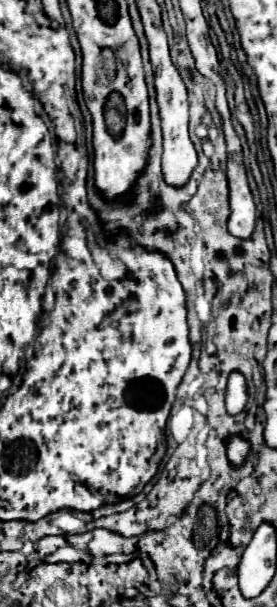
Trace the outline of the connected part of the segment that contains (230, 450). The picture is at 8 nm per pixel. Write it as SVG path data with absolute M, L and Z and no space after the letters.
M239 434L230 435L226 440L227 458L232 462L232 466L239 468L244 464L246 456L250 452L250 442L242 438Z

